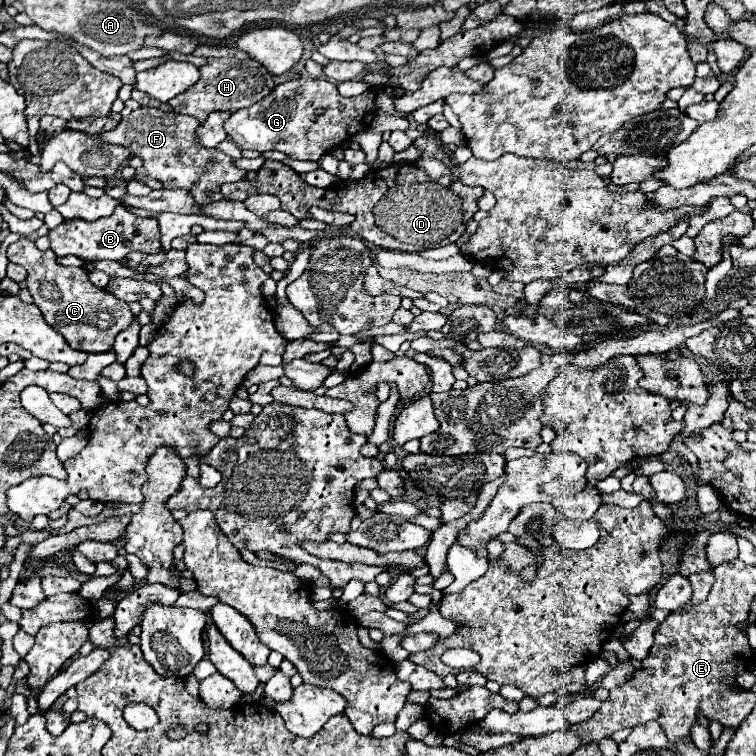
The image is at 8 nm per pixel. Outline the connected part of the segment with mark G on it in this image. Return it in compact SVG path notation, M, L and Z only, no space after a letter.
M299 78L297 90L301 90L301 98L263 98L249 108L233 112L225 120L225 130L237 148L257 152L279 150L293 160L319 160L325 152L341 146L345 138L369 128L371 118L375 116L373 90L353 98L343 98L333 82L321 78Z

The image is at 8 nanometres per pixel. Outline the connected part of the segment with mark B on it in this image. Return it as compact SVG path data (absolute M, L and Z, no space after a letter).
M119 204L115 212L107 218L99 218L95 222L87 220L63 220L57 228L49 232L51 238L51 250L57 256L79 256L85 262L97 262L97 260L123 260L129 252L141 250L147 254L159 254L161 248L161 232L155 218L141 218L131 212L127 204Z

